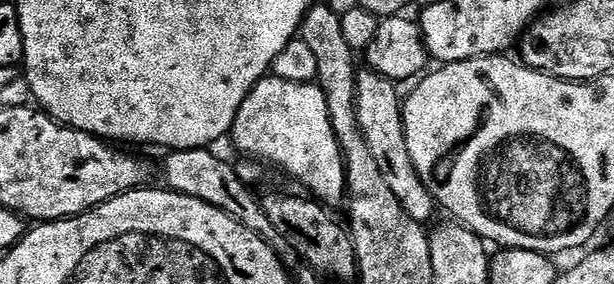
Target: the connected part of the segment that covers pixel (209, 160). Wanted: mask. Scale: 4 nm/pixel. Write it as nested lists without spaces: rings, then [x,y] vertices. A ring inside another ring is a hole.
[[[179,148],[167,151],[165,156],[166,161],[162,164],[162,172],[160,168],[160,176],[166,179],[165,187],[169,191],[200,198],[224,210],[232,218],[236,218],[240,226],[252,230],[252,234],[267,242],[279,239],[272,222],[268,222],[268,214],[264,214],[261,199],[257,195],[254,197],[255,189],[238,177],[237,167],[233,163],[230,165],[228,161],[221,160],[210,148]]]

